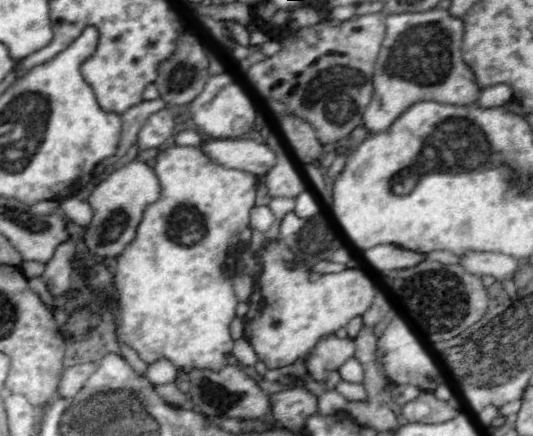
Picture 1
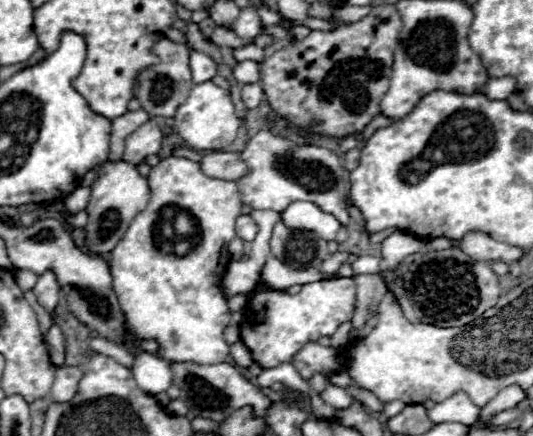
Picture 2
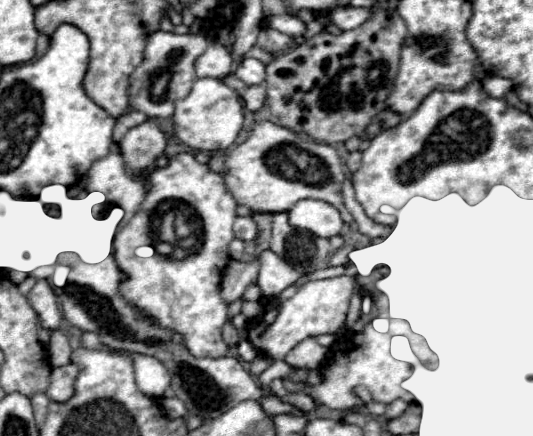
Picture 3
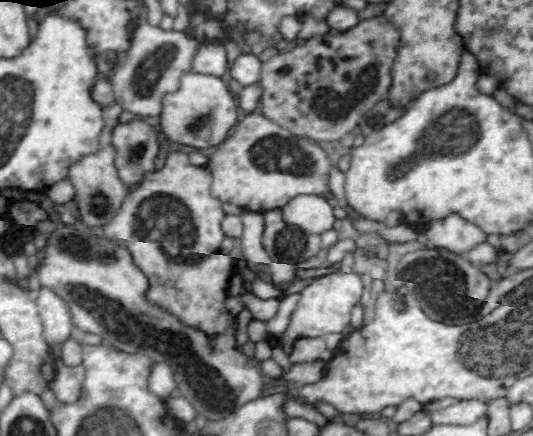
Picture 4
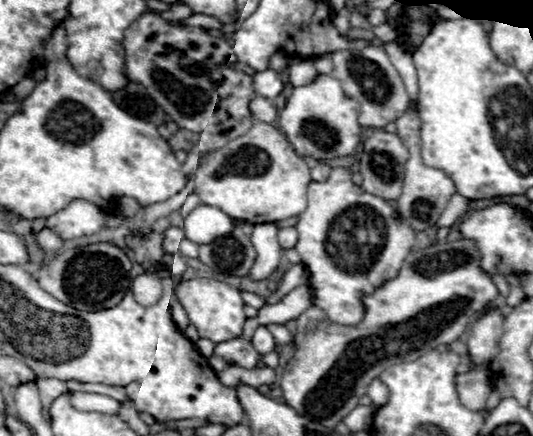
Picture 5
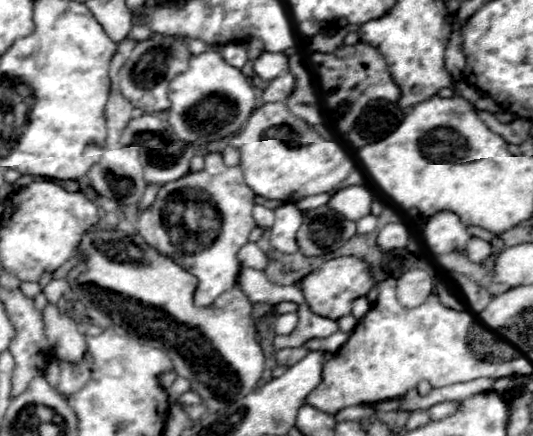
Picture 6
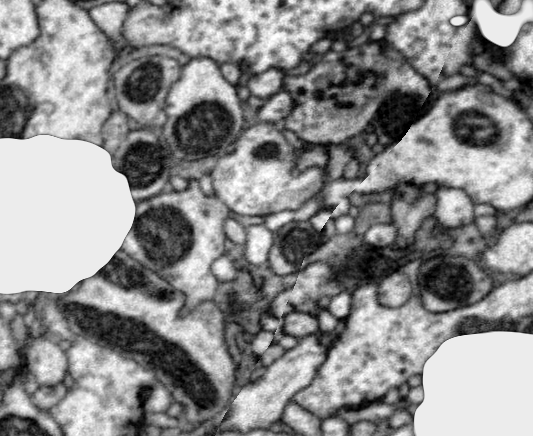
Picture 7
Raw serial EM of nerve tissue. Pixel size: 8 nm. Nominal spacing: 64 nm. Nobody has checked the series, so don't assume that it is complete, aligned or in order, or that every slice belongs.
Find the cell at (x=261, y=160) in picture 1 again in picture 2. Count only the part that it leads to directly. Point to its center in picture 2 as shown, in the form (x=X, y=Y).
(x=227, y=166)

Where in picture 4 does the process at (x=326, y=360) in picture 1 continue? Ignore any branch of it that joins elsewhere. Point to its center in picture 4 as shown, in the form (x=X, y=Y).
(x=306, y=350)

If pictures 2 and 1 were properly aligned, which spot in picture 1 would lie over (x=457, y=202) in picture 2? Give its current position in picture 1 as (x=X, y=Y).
(x=445, y=211)

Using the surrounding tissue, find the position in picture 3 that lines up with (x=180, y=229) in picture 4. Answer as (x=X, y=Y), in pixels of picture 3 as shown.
(x=190, y=231)

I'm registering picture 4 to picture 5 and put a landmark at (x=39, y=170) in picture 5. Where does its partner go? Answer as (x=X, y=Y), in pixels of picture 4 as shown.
(x=487, y=178)

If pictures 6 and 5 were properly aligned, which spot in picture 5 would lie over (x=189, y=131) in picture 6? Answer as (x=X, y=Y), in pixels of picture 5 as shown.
(x=341, y=148)

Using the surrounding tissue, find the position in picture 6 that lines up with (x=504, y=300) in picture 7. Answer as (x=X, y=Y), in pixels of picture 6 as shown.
(x=497, y=316)

